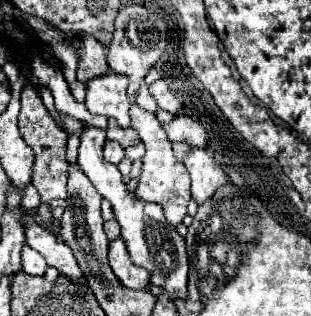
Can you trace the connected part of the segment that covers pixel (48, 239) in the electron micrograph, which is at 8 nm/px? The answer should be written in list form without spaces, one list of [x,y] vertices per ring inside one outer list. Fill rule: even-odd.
[[[25,216],[25,238],[27,238],[27,244],[47,260],[49,266],[57,268],[63,276],[71,278],[73,282],[87,284],[81,268],[77,268],[71,248],[61,238],[41,228],[31,216]]]

